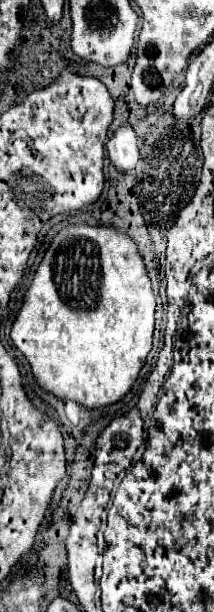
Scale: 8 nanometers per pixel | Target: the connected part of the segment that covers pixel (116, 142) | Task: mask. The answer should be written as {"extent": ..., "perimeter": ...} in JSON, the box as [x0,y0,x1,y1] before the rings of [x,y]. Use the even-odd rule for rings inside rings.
{"extent":[107,124,139,172],"perimeter":[[[131,124],[121,126],[113,134],[113,138],[107,142],[107,152],[109,152],[111,164],[119,172],[129,172],[135,168],[135,164],[139,160],[139,150],[137,150],[137,136],[135,136]]]}

